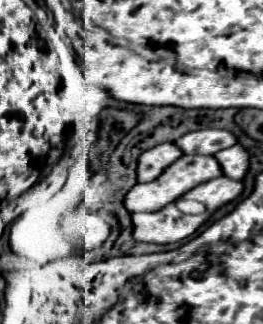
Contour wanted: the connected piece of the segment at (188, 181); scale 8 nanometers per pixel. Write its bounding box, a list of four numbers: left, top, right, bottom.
[125,155,221,213]

